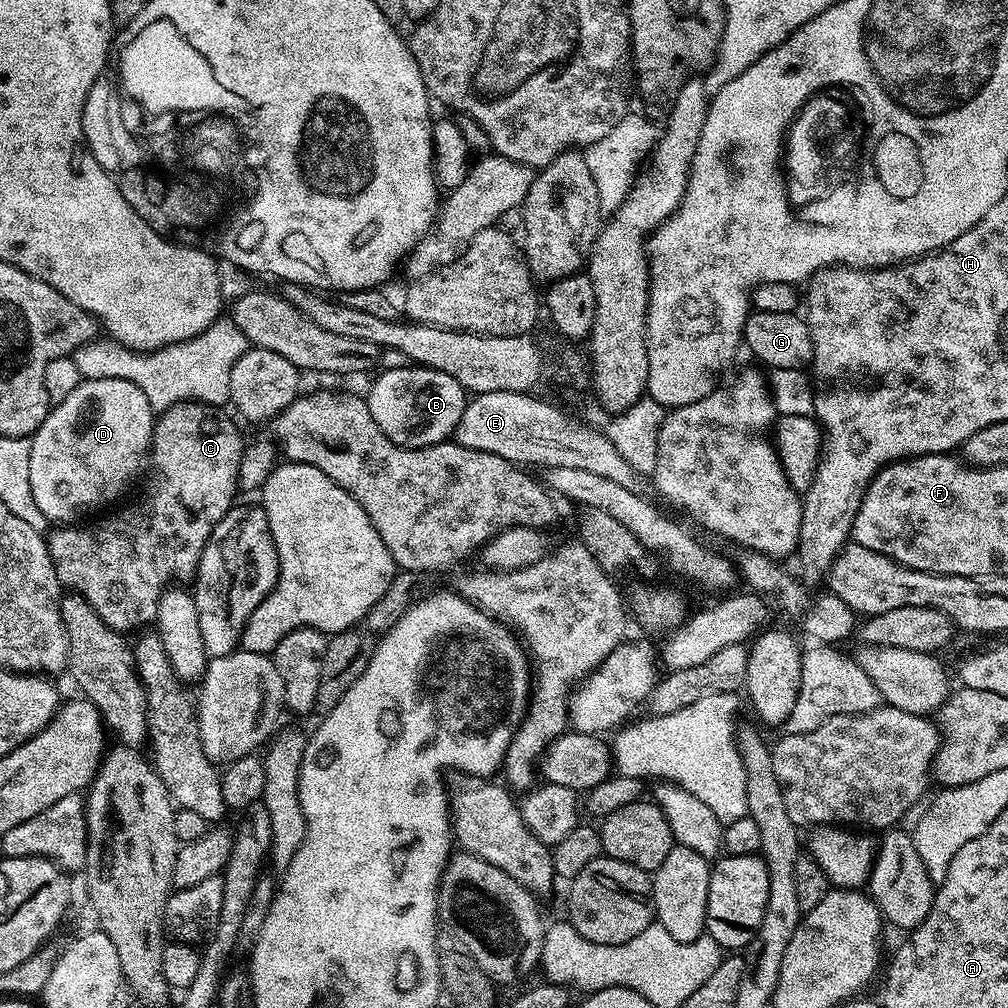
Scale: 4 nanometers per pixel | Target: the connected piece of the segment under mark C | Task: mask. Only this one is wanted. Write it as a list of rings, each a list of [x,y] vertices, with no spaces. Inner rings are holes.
[[[183,402],[181,404],[173,404],[167,412],[163,413],[155,421],[152,429],[152,447],[150,449],[150,472],[152,468],[152,493],[145,500],[140,500],[137,504],[132,504],[129,508],[124,508],[121,512],[116,512],[113,516],[105,518],[101,524],[96,524],[93,528],[80,528],[84,526],[56,526],[53,527],[52,533],[47,533],[48,553],[52,559],[52,565],[56,571],[56,577],[60,579],[61,585],[65,589],[71,590],[75,595],[86,598],[86,602],[90,606],[94,606],[94,610],[98,614],[98,618],[102,618],[102,622],[106,622],[106,626],[110,626],[114,631],[121,634],[128,634],[131,628],[143,629],[145,626],[151,625],[156,619],[156,608],[160,604],[160,598],[164,595],[166,589],[173,582],[184,582],[180,580],[191,581],[196,575],[200,559],[204,553],[206,542],[210,538],[210,534],[214,530],[214,526],[218,526],[218,522],[222,522],[222,518],[228,515],[228,511],[234,506],[232,500],[238,496],[240,486],[240,463],[242,462],[242,454],[246,447],[246,440],[240,437],[240,432],[223,416],[223,411],[217,410],[215,407],[199,402]]]

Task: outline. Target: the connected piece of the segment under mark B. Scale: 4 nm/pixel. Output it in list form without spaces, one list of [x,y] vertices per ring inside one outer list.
[[[404,366],[408,368],[388,368],[372,384],[372,389],[366,392],[368,409],[378,422],[382,434],[386,434],[388,440],[400,444],[403,448],[425,448],[431,444],[445,443],[453,435],[462,418],[466,403],[464,387],[450,374],[442,374],[442,370],[422,368],[419,366]]]

